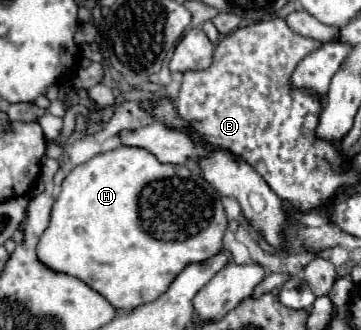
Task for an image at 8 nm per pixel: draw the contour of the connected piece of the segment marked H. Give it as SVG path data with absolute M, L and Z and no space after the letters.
M124 146L124 148L114 148L110 152L98 154L94 158L90 158L88 162L76 166L66 180L62 182L62 190L52 206L52 216L50 216L50 224L44 230L40 242L38 242L38 258L52 270L56 272L64 272L70 276L80 278L82 282L86 282L90 288L94 288L96 292L100 292L112 306L116 306L118 310L130 312L142 304L154 302L160 294L164 294L168 290L168 286L172 284L172 280L188 266L188 264L196 264L196 262L204 262L212 256L216 256L218 252L222 252L224 244L224 232L228 226L228 218L222 206L222 198L220 194L202 178L202 174L198 170L190 170L184 164L162 164L158 162L158 158L154 158L154 154L150 154L148 150L142 148L132 148L132 146Z

